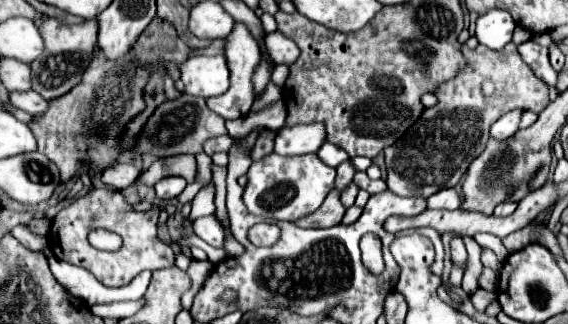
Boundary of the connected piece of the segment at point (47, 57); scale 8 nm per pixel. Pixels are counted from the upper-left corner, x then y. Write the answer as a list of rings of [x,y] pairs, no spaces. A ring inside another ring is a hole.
[[[45,19],[39,31],[45,43],[45,51],[41,53],[41,57],[29,63],[31,89],[45,99],[55,99],[71,91],[81,81],[81,75],[87,69],[93,49],[97,45],[97,19],[85,21],[83,25],[65,25],[65,23],[59,23],[57,19]]]

